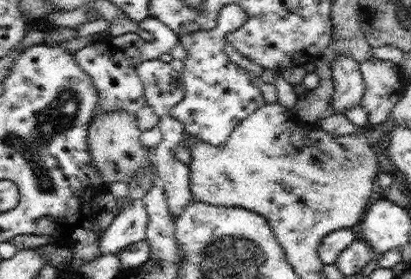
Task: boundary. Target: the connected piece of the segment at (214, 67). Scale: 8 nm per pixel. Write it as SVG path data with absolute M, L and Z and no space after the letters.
M220 28L186 33L179 37L179 42L188 53L182 72L186 90L183 100L172 107L170 114L184 125L184 130L191 137L221 147L238 123L264 106L266 100L262 90L251 83L246 69L224 53L226 40Z

